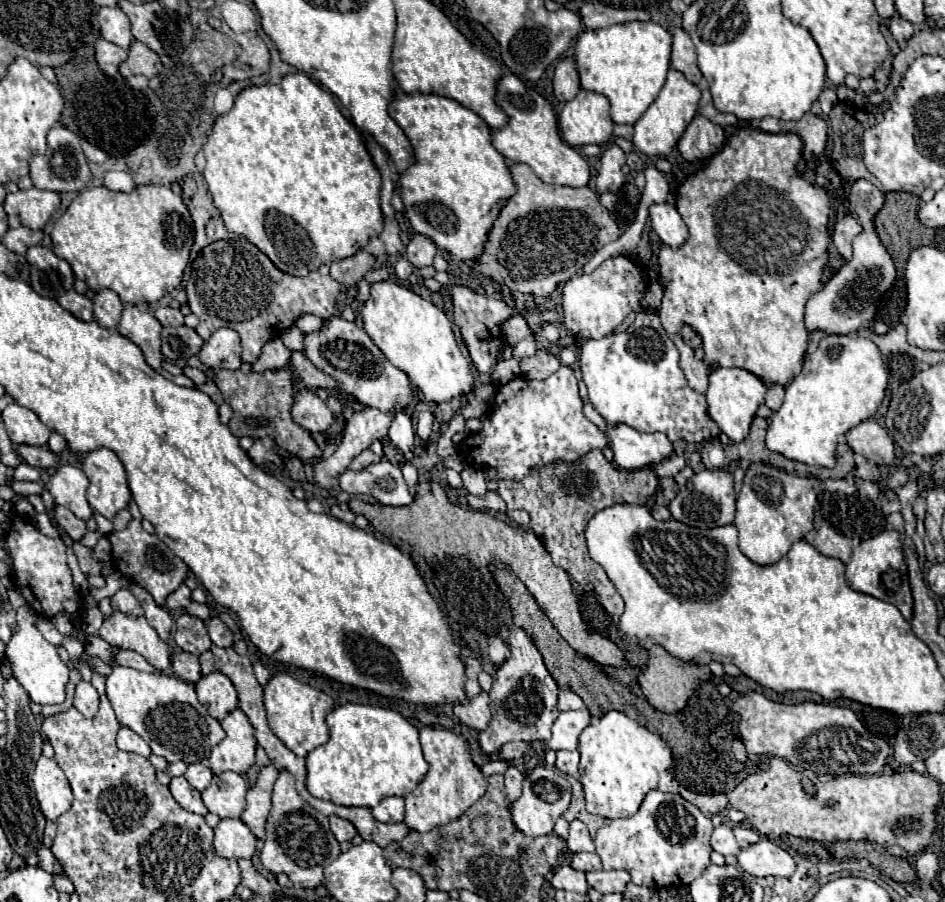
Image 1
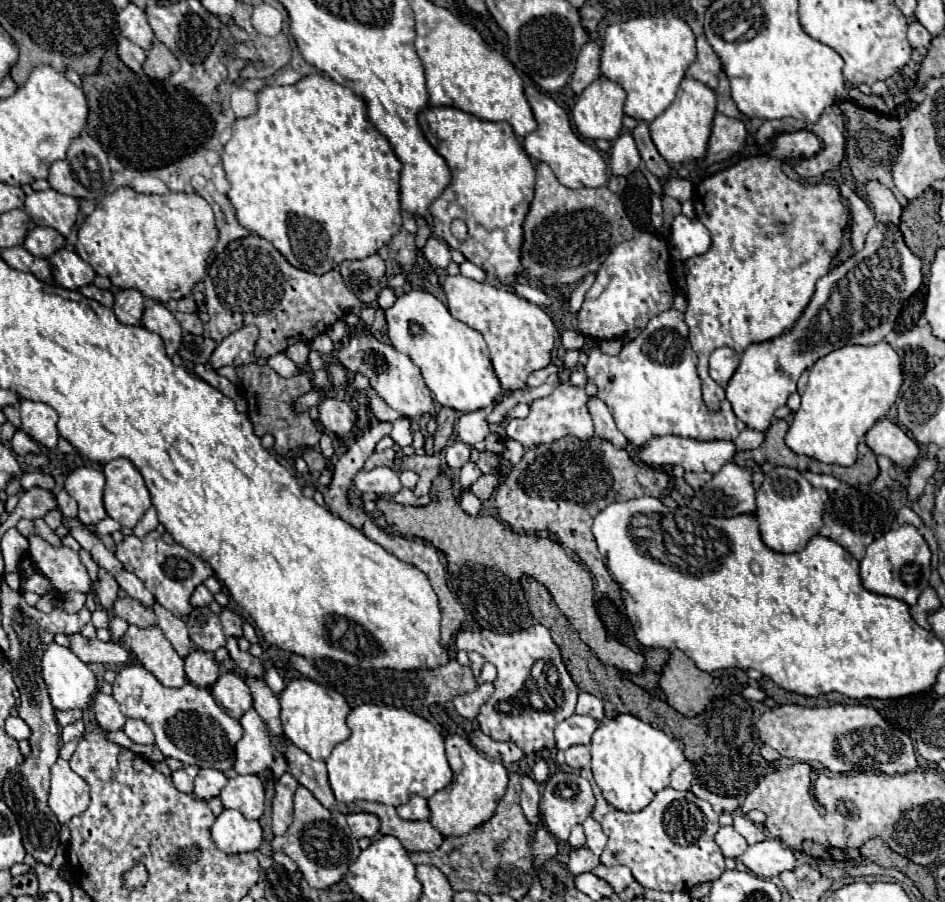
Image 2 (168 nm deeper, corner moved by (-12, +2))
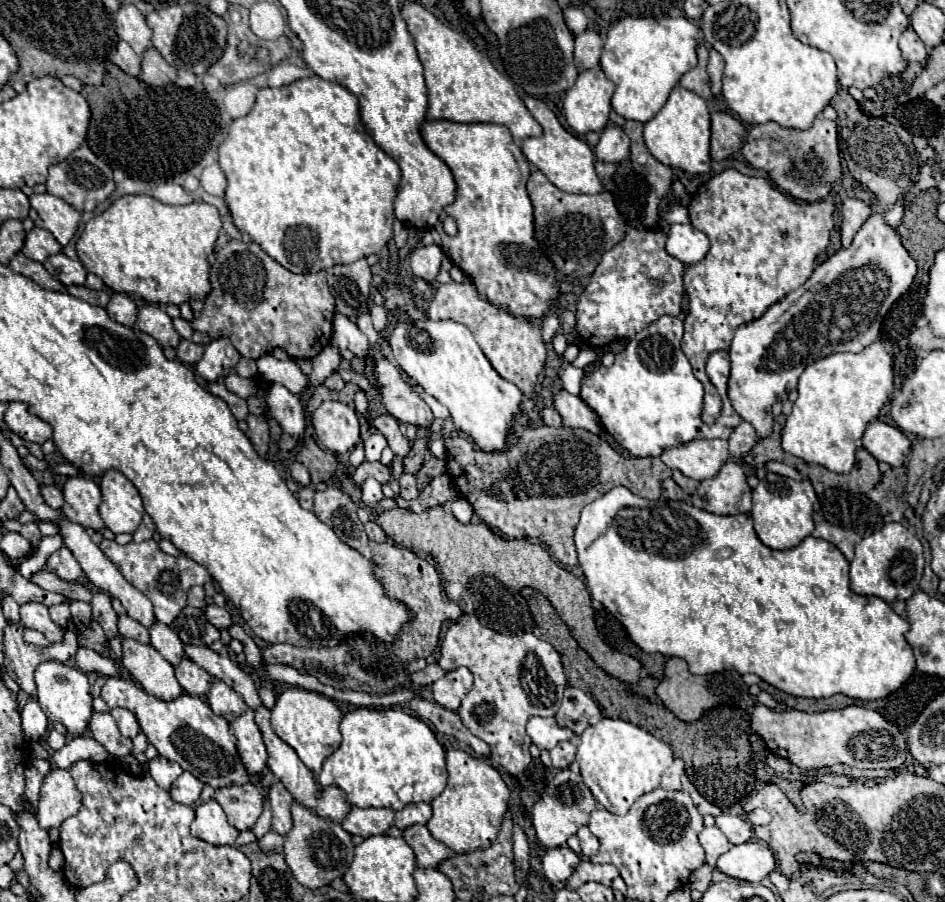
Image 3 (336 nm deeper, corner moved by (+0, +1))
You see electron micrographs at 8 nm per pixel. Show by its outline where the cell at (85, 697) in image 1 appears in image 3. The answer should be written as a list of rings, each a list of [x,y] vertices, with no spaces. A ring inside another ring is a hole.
[[[94,712],[90,720],[90,730],[94,740],[100,742],[112,756],[128,756],[132,752],[132,740],[120,734],[112,714]]]

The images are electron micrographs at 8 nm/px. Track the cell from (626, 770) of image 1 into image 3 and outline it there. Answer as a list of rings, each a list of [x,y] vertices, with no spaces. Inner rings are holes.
[[[602,718],[598,724],[588,726],[580,736],[576,752],[576,762],[586,786],[612,814],[626,814],[638,796],[658,788],[672,760],[672,748],[666,742],[630,722],[614,718]]]

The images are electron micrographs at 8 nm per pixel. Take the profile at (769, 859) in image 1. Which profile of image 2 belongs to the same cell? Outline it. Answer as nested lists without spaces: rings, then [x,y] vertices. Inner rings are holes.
[[[774,837],[750,845],[742,855],[740,861],[758,877],[776,877],[782,871],[792,871],[796,867],[794,851]]]

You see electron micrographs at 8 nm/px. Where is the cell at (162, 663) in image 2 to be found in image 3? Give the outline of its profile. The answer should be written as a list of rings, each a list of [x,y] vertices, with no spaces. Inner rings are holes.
[[[122,638],[122,650],[122,664],[142,686],[142,690],[166,702],[184,694],[182,686],[174,676],[174,666],[168,660],[164,660],[156,648],[130,638]]]

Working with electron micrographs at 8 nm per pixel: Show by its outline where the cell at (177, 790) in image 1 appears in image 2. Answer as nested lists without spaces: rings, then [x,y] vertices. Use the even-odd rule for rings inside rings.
[[[186,765],[184,769],[172,773],[172,781],[174,781],[178,791],[194,793],[194,779],[196,779],[196,775],[198,775],[198,767],[196,765]]]

